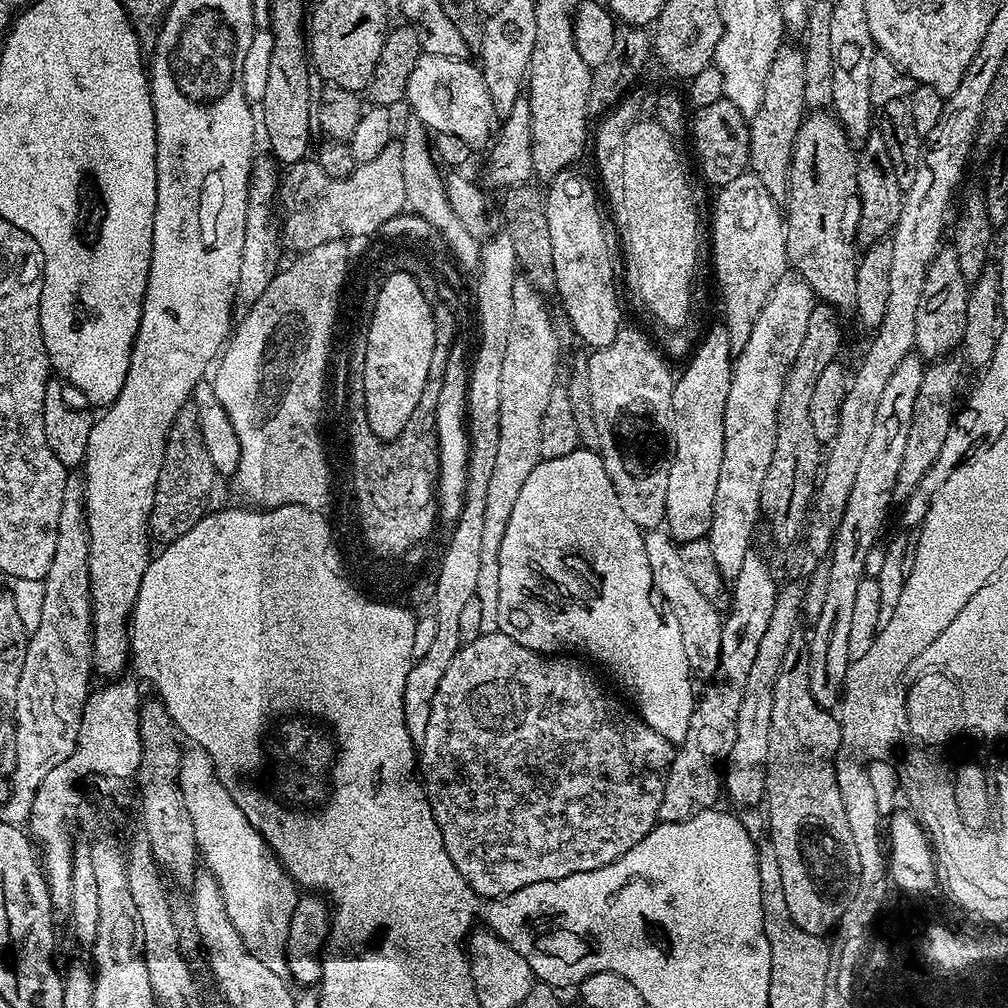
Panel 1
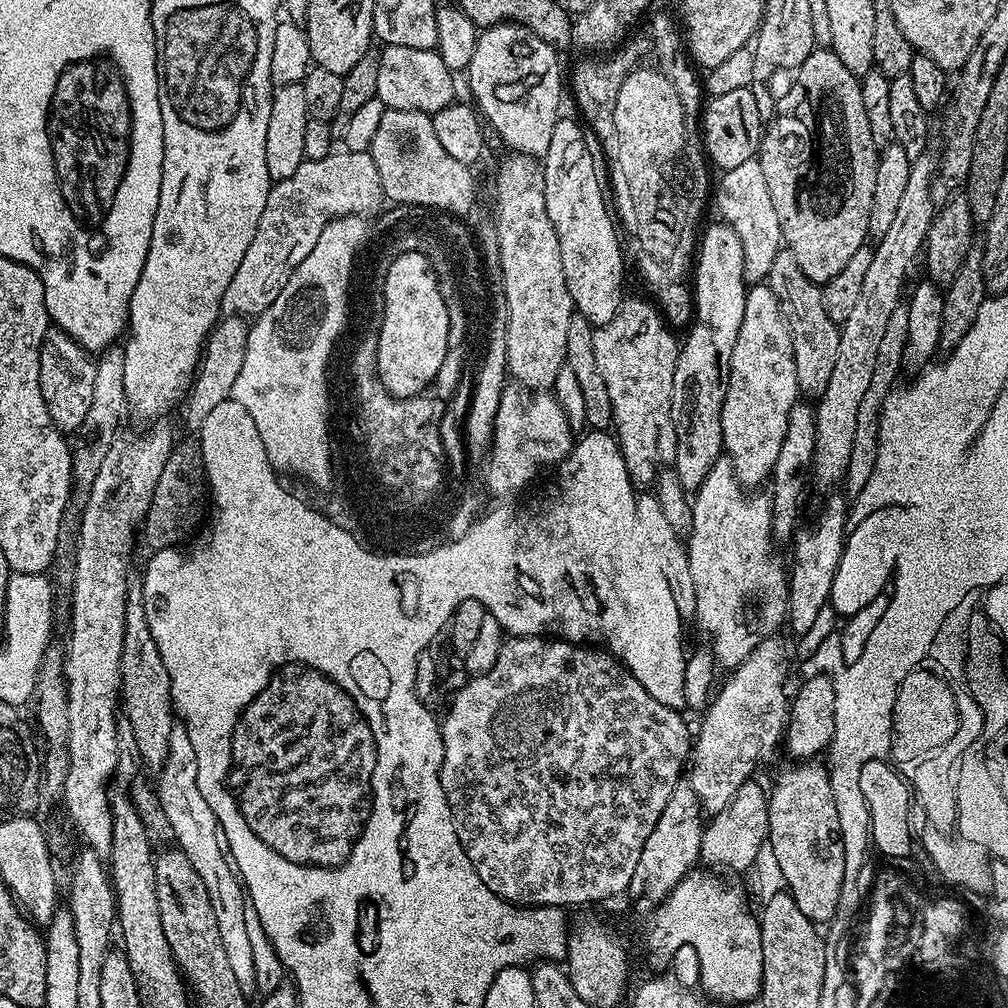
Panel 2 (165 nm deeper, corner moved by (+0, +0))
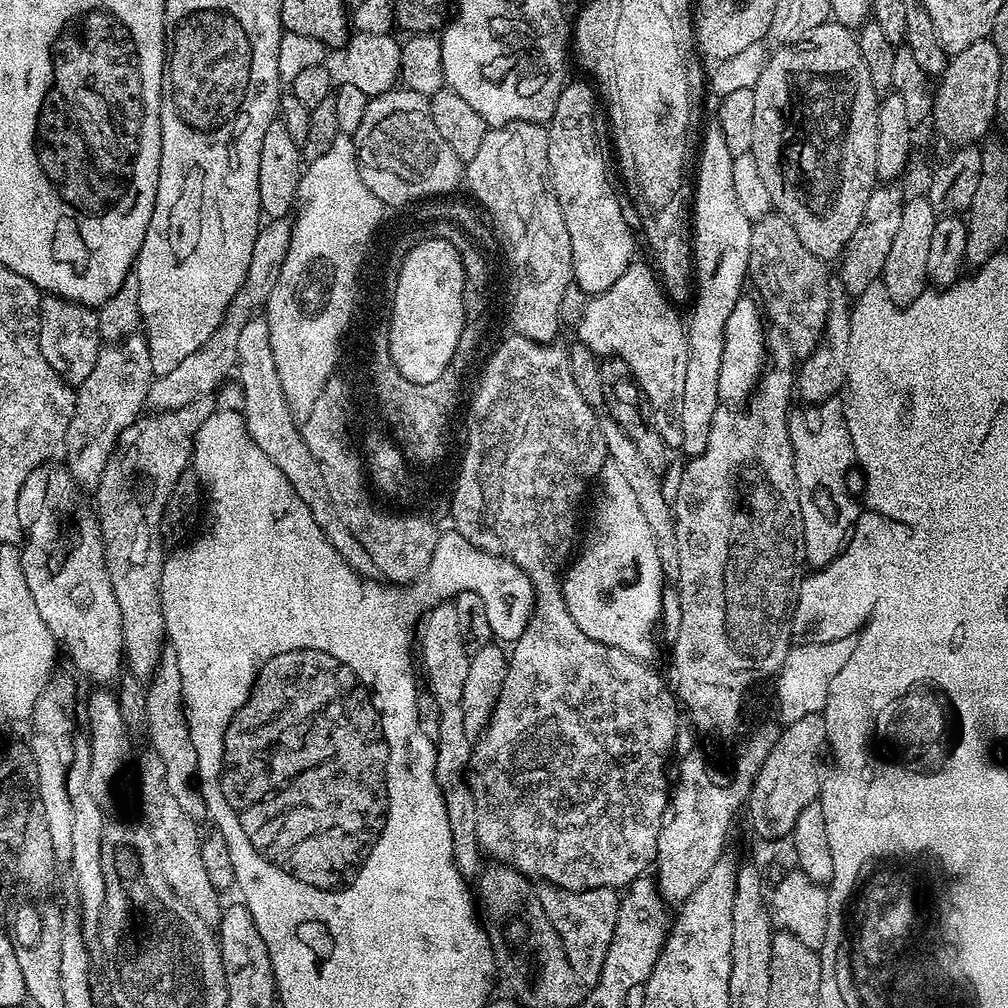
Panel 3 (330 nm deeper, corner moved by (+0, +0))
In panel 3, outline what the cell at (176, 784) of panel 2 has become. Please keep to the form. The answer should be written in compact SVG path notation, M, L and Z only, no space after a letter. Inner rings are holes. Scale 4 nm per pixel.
M165 647L146 687L146 711L149 722L147 743L151 751L156 752L158 758L162 758L162 766L166 766L166 786L170 786L170 794L174 794L178 806L182 806L187 816L200 818L201 815L203 817L206 809L197 784L198 758L194 750L194 742L190 738L188 719L184 713L182 674L178 671L178 658L172 647Z

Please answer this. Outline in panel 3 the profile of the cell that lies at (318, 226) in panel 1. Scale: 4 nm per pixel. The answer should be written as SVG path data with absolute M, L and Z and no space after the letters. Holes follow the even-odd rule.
M272 218L261 227L258 238L254 242L254 254L250 258L250 266L246 270L246 278L242 282L242 286L238 290L238 294L232 299L228 306L228 312L224 315L223 322L218 326L218 330L214 330L214 334L210 334L210 338L204 343L200 349L194 354L190 354L190 358L182 358L182 362L178 362L178 366L161 371L155 377L149 386L147 407L152 410L175 410L182 406L190 406L190 402L194 402L203 396L212 396L215 388L227 378L232 376L234 369L237 367L238 354L238 338L241 337L242 328L246 322L253 316L257 315L267 305L272 287L278 282L278 274L282 270L282 262L286 262L286 254L290 250L290 238L292 237L292 224L284 218Z

